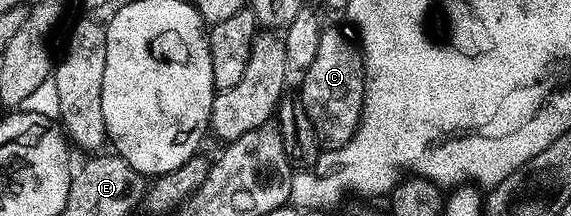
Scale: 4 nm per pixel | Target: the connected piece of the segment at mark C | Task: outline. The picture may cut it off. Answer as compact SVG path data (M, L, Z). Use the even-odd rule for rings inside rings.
M326 26L319 37L319 50L315 61L306 67L301 79L299 98L311 125L317 134L317 142L327 151L334 151L351 141L361 123L361 110L365 101L365 56L337 27Z

